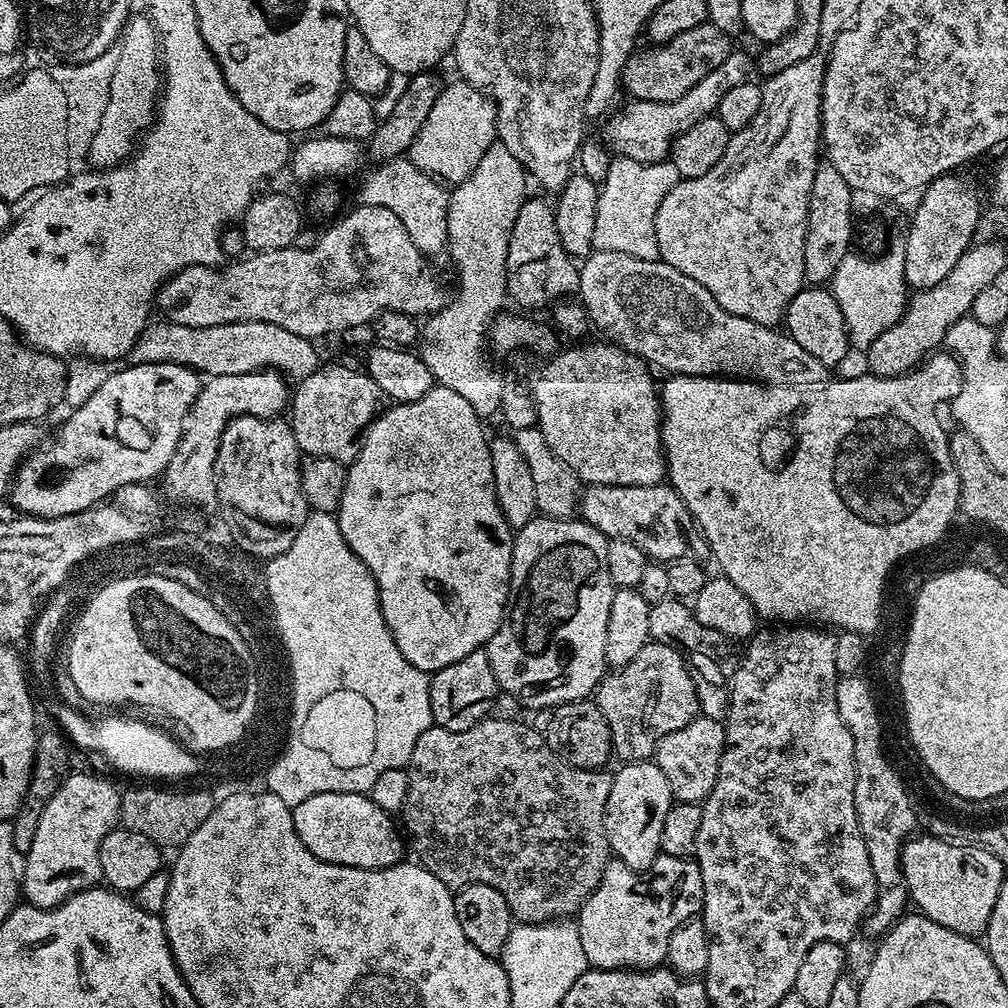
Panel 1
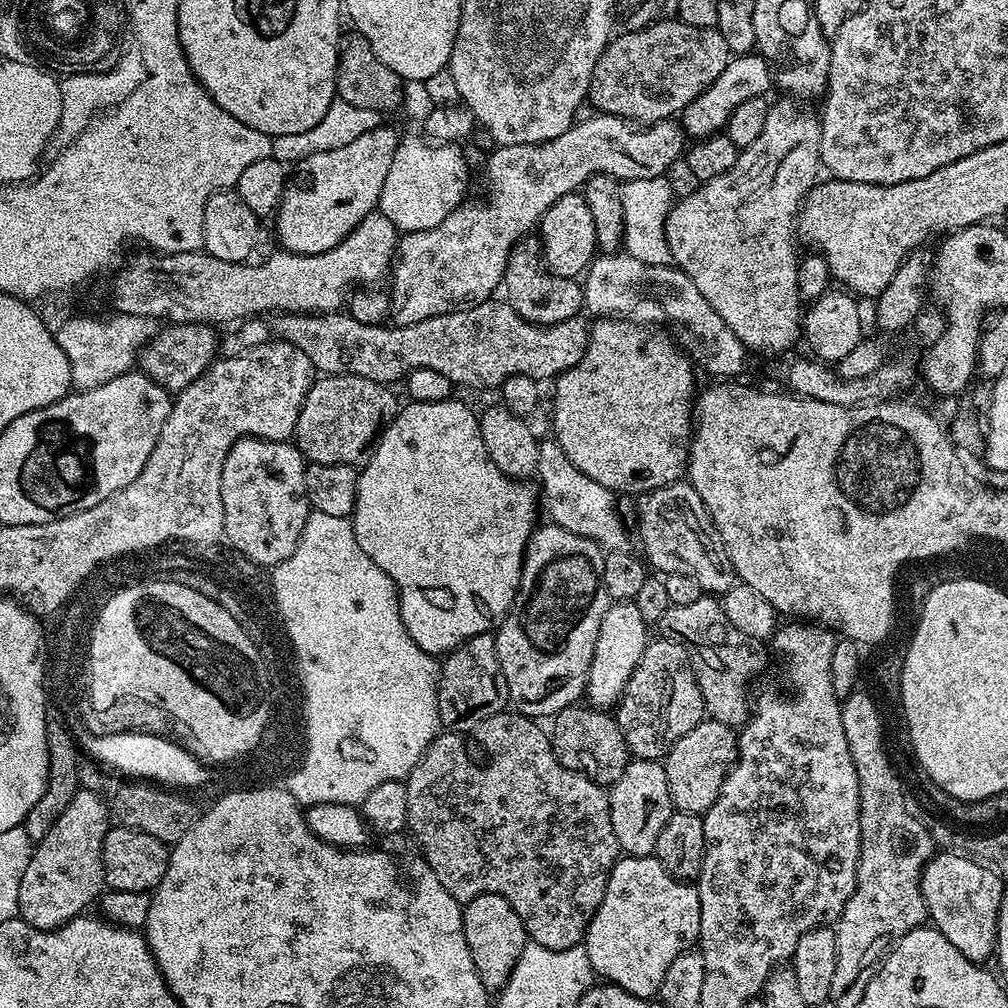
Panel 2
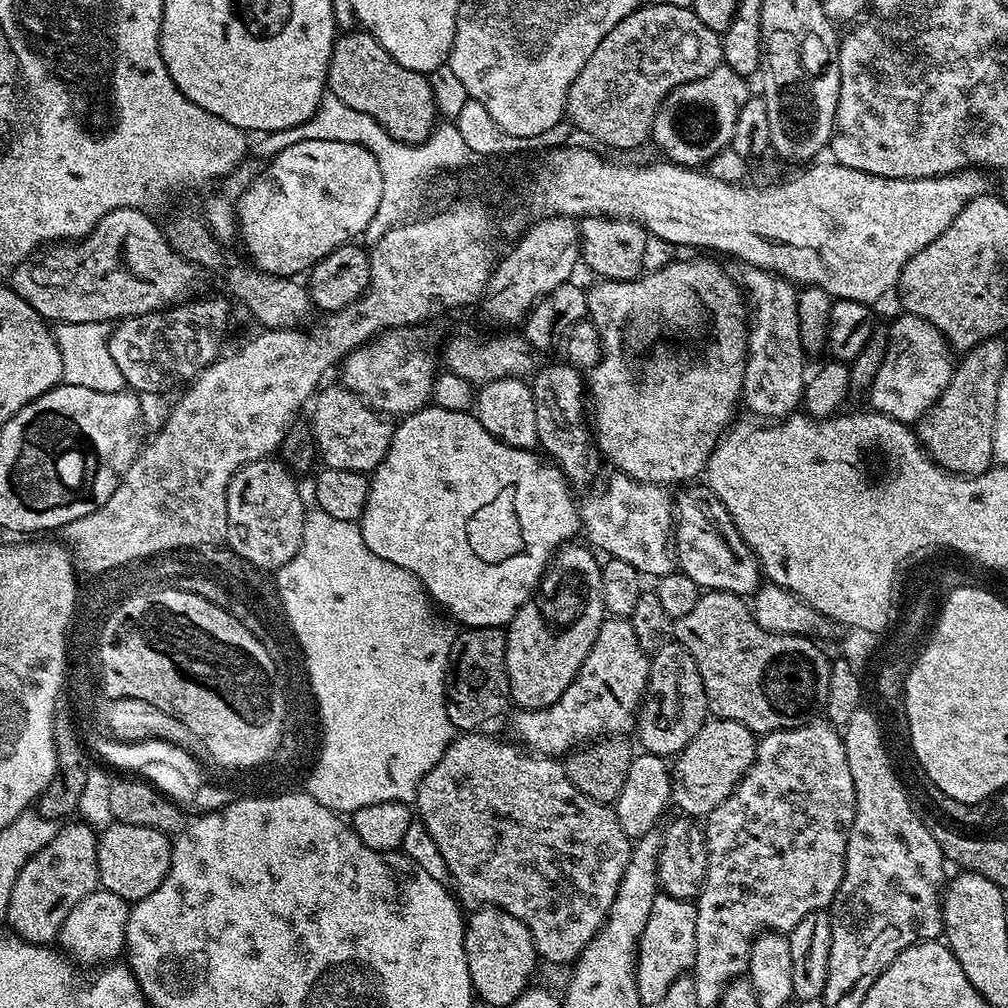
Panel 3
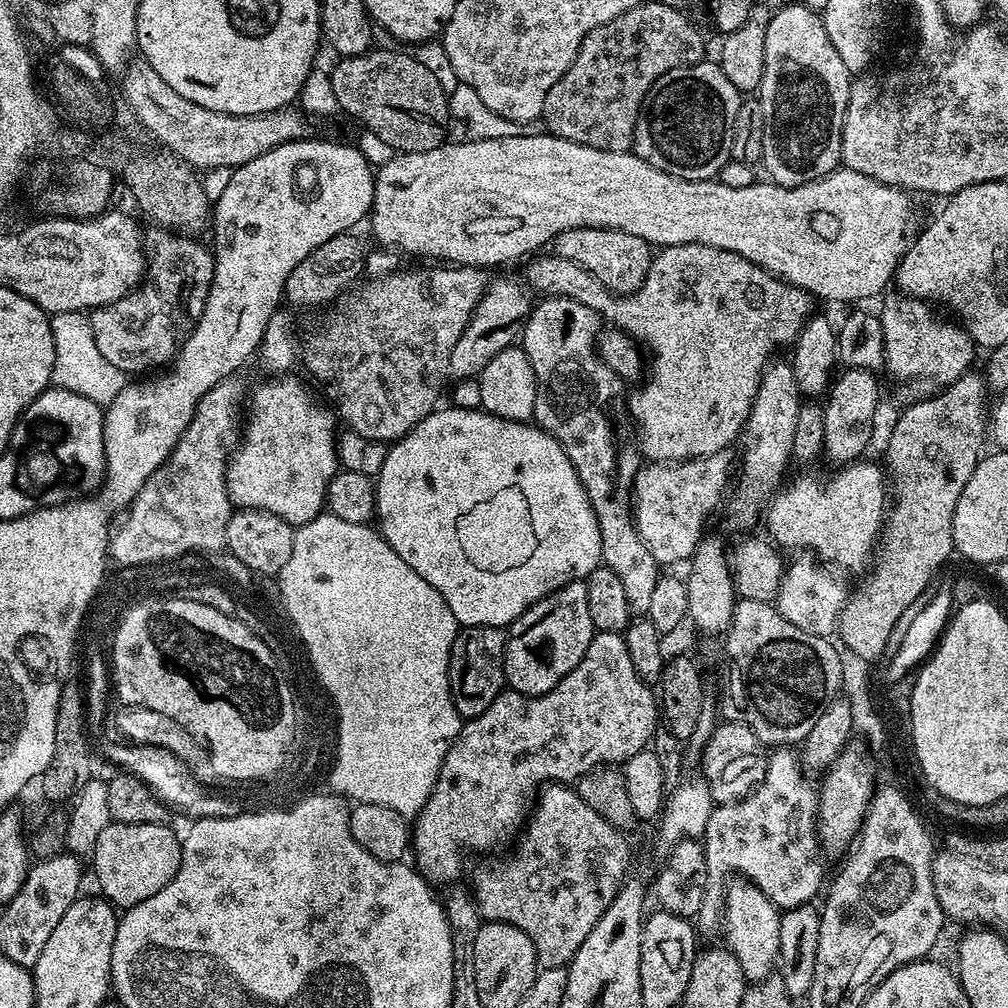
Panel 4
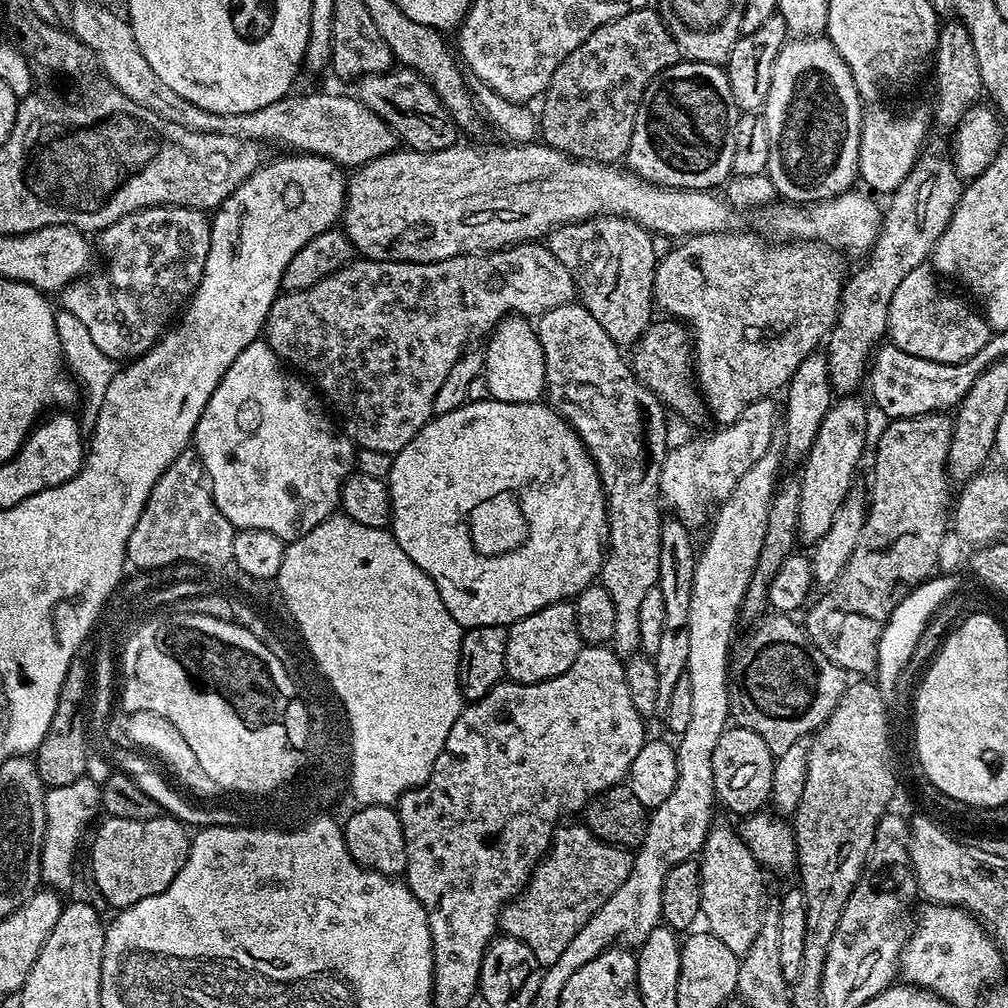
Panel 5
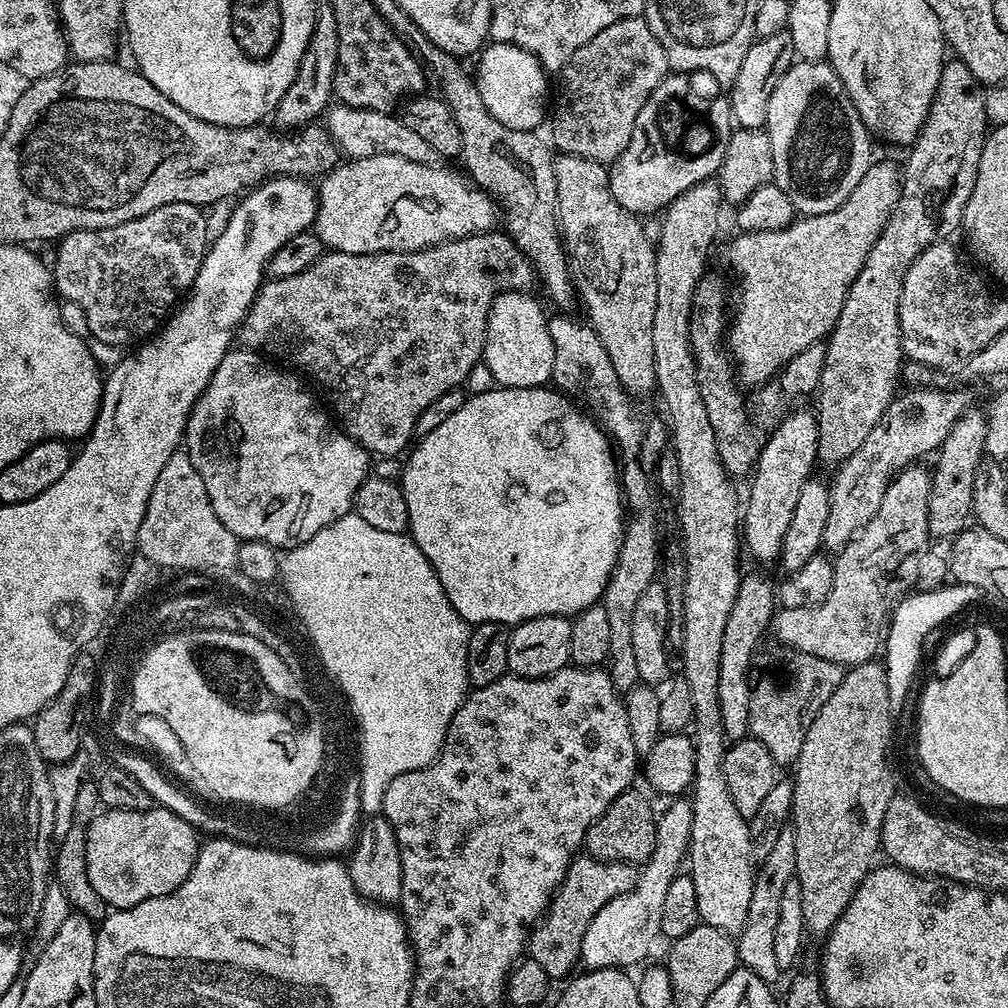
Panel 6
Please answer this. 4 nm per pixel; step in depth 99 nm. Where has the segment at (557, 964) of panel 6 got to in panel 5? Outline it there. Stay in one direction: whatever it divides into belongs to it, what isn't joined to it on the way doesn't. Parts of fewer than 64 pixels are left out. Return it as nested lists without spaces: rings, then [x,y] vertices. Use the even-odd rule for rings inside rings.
[[[583,822],[561,823],[552,835],[548,853],[533,870],[527,888],[500,911],[499,931],[505,936],[513,936],[515,940],[526,942],[526,946],[530,946],[534,958],[538,958],[542,966],[558,962],[558,957],[562,950],[566,950],[566,946],[570,946],[574,934],[578,934],[578,930],[582,930],[582,926],[586,926],[586,922],[590,922],[592,915],[604,905],[606,898],[610,898],[610,894],[614,894],[614,890],[618,890],[618,886],[626,882],[632,869],[632,858],[633,853],[629,849],[600,840]]]

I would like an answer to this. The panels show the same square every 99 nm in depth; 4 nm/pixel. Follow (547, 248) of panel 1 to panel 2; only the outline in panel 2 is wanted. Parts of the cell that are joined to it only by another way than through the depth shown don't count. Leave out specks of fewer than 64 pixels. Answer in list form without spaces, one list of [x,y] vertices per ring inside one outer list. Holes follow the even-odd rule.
[[[529,234],[512,249],[504,271],[503,287],[508,288],[506,301],[522,318],[534,324],[554,324],[581,315],[584,308],[583,287],[573,277],[556,276],[542,263],[539,239]]]

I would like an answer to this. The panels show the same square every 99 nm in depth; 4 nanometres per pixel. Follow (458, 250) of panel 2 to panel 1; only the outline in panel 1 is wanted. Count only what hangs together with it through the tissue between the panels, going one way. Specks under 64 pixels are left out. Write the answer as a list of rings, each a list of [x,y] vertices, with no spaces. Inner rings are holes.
[[[729,51],[722,66],[714,66],[698,86],[690,86],[682,98],[674,98],[674,102],[650,102],[649,100],[629,99],[625,108],[617,107],[603,121],[602,139],[617,157],[633,159],[640,163],[658,163],[669,159],[672,143],[678,139],[694,122],[702,122],[702,118],[715,113],[718,102],[726,90],[745,83],[749,79],[748,71],[754,68],[754,60],[744,52]]]

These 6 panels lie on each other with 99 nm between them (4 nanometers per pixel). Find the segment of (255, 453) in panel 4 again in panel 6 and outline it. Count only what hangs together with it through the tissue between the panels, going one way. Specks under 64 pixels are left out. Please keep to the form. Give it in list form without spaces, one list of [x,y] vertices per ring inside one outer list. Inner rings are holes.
[[[243,346],[233,347],[222,358],[222,362],[218,362],[218,370],[214,370],[206,390],[202,390],[202,394],[196,399],[192,413],[188,416],[186,429],[187,451],[196,462],[198,474],[202,474],[206,494],[214,506],[214,514],[218,514],[218,518],[222,518],[222,526],[226,526],[226,530],[233,532],[237,541],[257,540],[258,542],[266,542],[277,550],[296,548],[299,544],[310,542],[310,538],[314,538],[314,534],[318,534],[318,530],[330,526],[330,522],[338,522],[338,518],[349,515],[353,511],[356,495],[362,486],[362,482],[367,480],[370,475],[370,453],[356,441],[351,440],[347,434],[337,427],[333,417],[327,411],[324,413],[316,405],[315,398],[308,393],[309,385],[299,375],[293,374],[291,371],[288,371],[289,373],[283,372],[283,370],[288,371],[275,363],[269,362],[261,353],[251,351]]]

